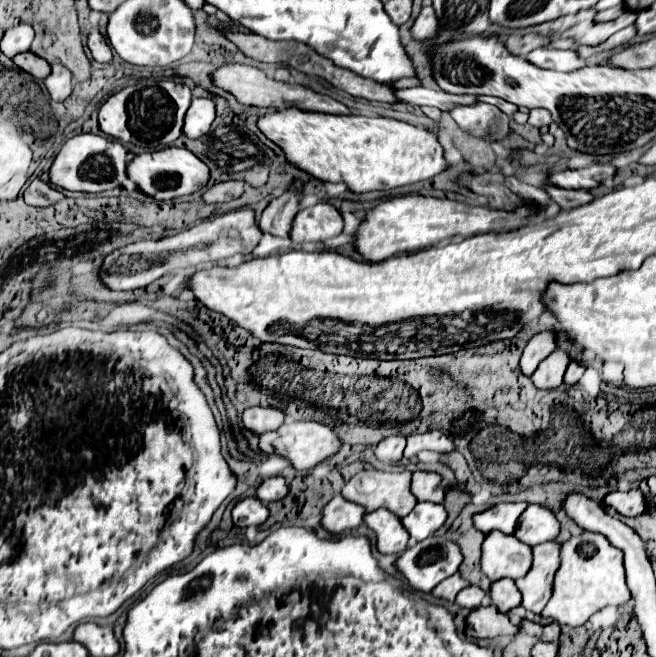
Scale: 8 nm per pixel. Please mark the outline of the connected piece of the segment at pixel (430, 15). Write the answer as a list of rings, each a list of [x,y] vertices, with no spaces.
[[[422,8],[420,14],[418,14],[418,18],[414,20],[414,24],[412,24],[412,28],[410,28],[412,38],[414,38],[414,40],[420,40],[420,42],[436,38],[440,30],[442,30],[442,26],[438,24],[436,14],[434,14],[432,8]]]

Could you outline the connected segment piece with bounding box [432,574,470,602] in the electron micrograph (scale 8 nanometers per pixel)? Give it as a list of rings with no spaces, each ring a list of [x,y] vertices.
[[[454,574],[454,576],[442,580],[442,582],[432,590],[432,594],[434,594],[436,598],[444,598],[444,600],[454,602],[456,594],[458,594],[462,588],[466,588],[466,586],[470,586],[470,582],[464,580],[460,574]]]

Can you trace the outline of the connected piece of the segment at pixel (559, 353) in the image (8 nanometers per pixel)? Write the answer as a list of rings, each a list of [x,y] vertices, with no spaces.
[[[554,350],[532,374],[532,382],[538,388],[558,388],[562,384],[562,376],[566,372],[566,366],[570,362],[570,356],[566,350]]]

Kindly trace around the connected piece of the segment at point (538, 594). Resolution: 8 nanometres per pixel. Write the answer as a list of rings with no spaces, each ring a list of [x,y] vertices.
[[[554,540],[538,544],[532,548],[532,554],[532,568],[524,578],[516,580],[516,586],[522,592],[522,606],[540,614],[552,596],[554,574],[560,568],[560,544]]]

